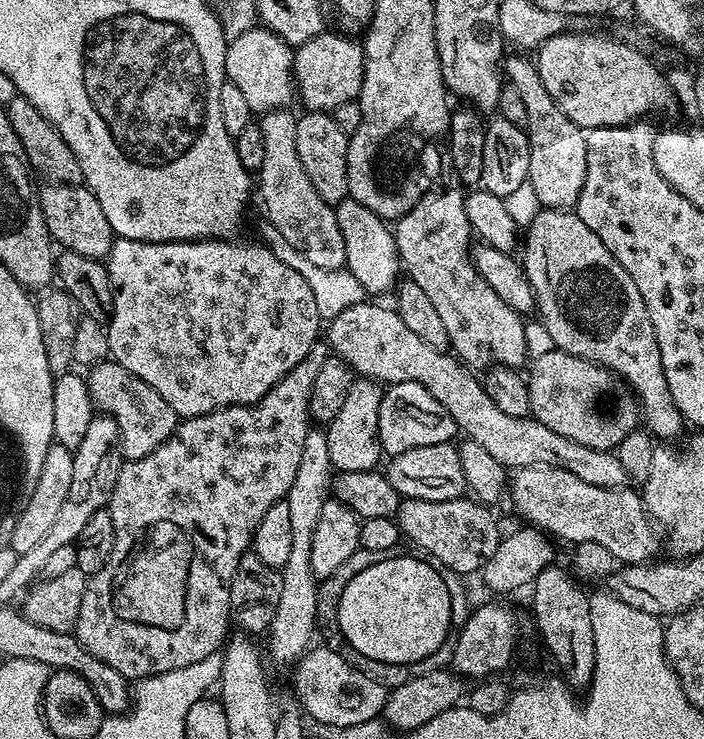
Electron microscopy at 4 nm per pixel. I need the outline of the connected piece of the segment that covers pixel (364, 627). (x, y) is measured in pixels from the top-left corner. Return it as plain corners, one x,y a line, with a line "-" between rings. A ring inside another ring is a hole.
396,555
377,559
376,564
345,583
344,592
338,596
340,609
336,612
336,620
340,623
340,632
345,642
357,652
357,657
378,662
413,664
434,654
434,650
441,648
449,639
448,631
452,628
454,615
452,589
449,582
432,572
433,565
427,559
419,555

